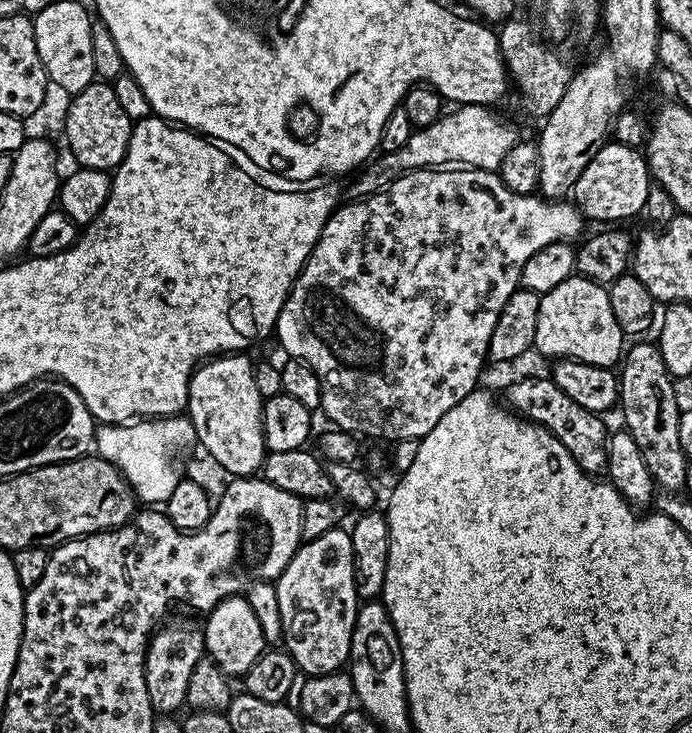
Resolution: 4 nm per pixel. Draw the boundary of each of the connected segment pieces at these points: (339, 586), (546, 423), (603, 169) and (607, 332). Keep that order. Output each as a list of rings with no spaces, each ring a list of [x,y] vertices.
[[[329,534],[301,543],[292,555],[292,563],[274,582],[278,594],[278,614],[282,614],[282,644],[292,655],[297,669],[308,676],[341,671],[352,654],[352,635],[358,597],[354,578],[354,550],[351,535]]]
[[[551,378],[514,381],[508,388],[506,404],[517,416],[540,424],[550,434],[554,434],[554,438],[558,438],[558,442],[566,446],[570,458],[574,458],[576,465],[589,476],[599,477],[607,469],[606,446],[610,428],[604,425],[605,417],[598,412],[582,410],[578,402],[566,398],[566,394],[558,390],[558,386]]]
[[[608,142],[590,158],[586,170],[578,174],[578,182],[574,182],[570,196],[580,209],[580,215],[589,221],[628,220],[644,212],[649,185],[647,159],[626,144]]]
[[[573,274],[566,278],[566,282],[558,282],[554,290],[543,293],[538,306],[534,348],[537,353],[552,356],[553,361],[577,360],[603,368],[619,365],[626,348],[626,337],[622,326],[618,326],[618,318],[614,318],[608,288],[585,276]]]

